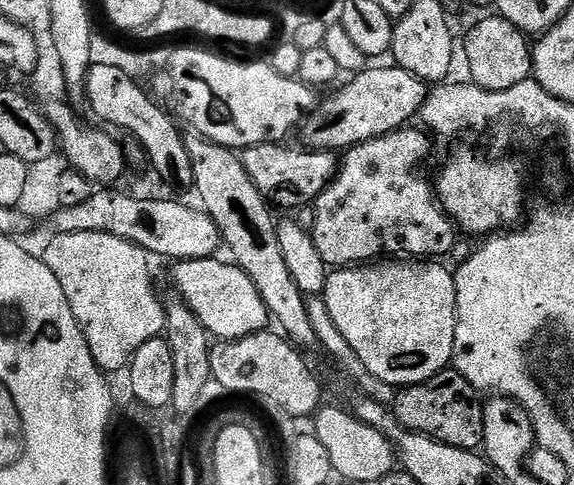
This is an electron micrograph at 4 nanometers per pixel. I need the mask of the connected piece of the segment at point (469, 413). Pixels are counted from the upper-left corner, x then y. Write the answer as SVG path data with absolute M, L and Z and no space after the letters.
M447 368L432 376L427 382L415 386L403 386L392 407L398 423L414 434L423 434L437 442L455 446L461 450L477 451L484 436L484 405L479 391L474 389L457 370Z

